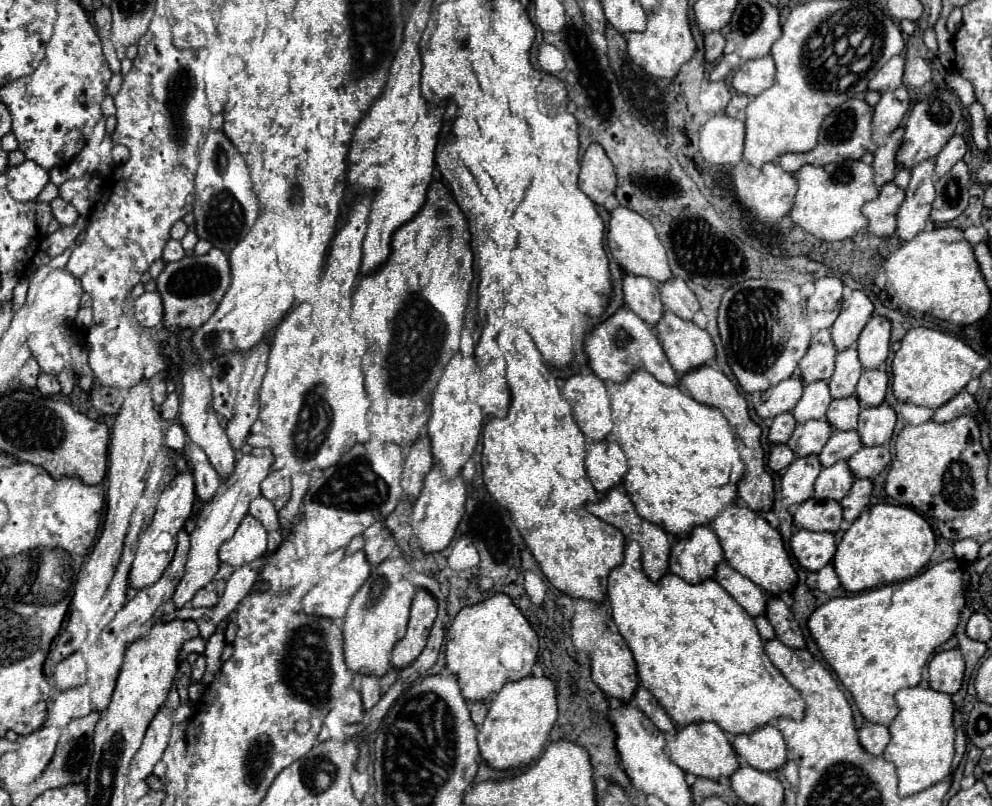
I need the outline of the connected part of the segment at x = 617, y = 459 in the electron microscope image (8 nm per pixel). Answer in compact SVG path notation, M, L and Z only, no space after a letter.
M588 441L586 473L598 493L606 493L622 481L628 471L626 455L616 441Z

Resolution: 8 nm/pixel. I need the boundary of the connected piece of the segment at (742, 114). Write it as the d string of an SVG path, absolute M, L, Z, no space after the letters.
M734 93L732 99L730 99L730 103L728 103L728 107L726 107L726 113L728 113L730 117L736 117L736 119L744 121L744 119L746 119L746 107L748 107L748 101L750 101L750 99L748 99L746 95Z

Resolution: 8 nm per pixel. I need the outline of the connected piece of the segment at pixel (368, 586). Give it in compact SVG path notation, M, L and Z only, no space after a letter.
M388 559L376 569L372 569L370 579L354 595L348 613L344 617L344 657L346 665L354 675L374 675L384 677L390 669L390 653L406 633L410 603L416 593L416 587L406 581L400 573L396 561Z

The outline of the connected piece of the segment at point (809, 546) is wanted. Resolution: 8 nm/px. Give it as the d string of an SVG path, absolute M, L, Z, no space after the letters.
M798 531L790 539L790 549L806 571L820 571L836 553L836 539L832 533Z

